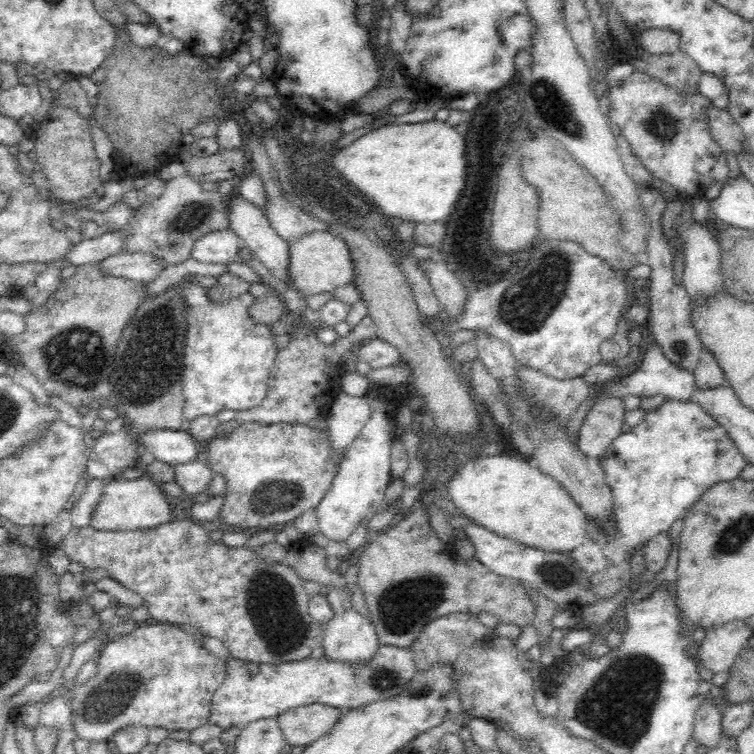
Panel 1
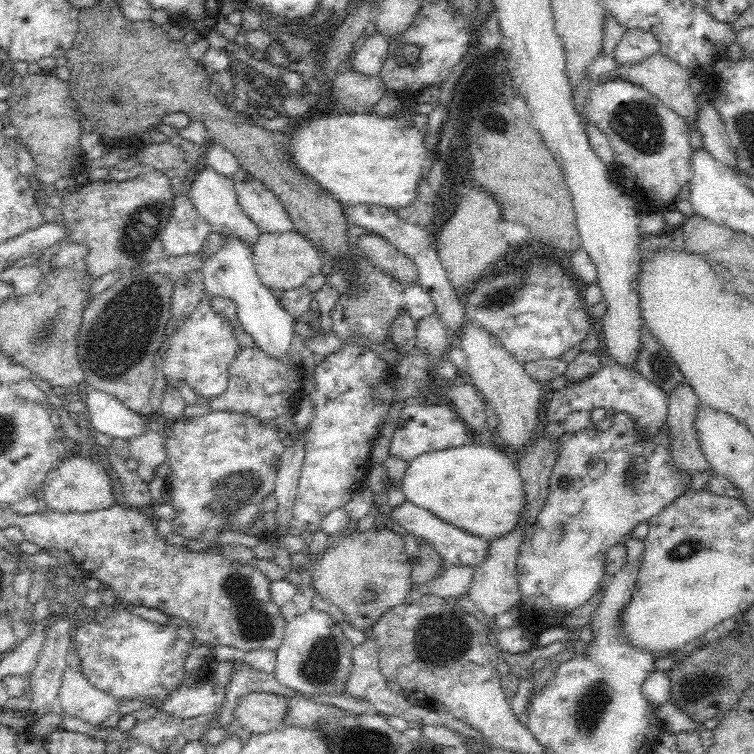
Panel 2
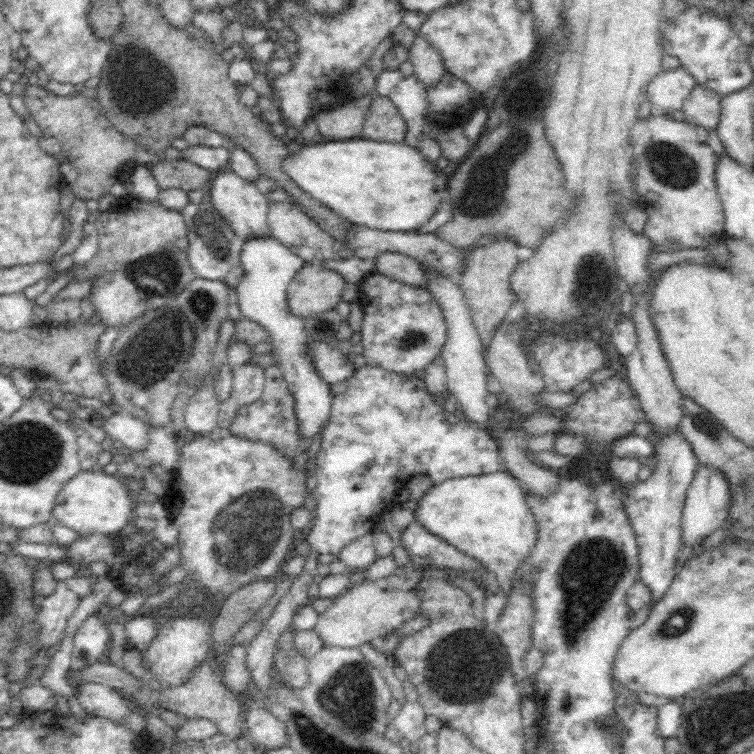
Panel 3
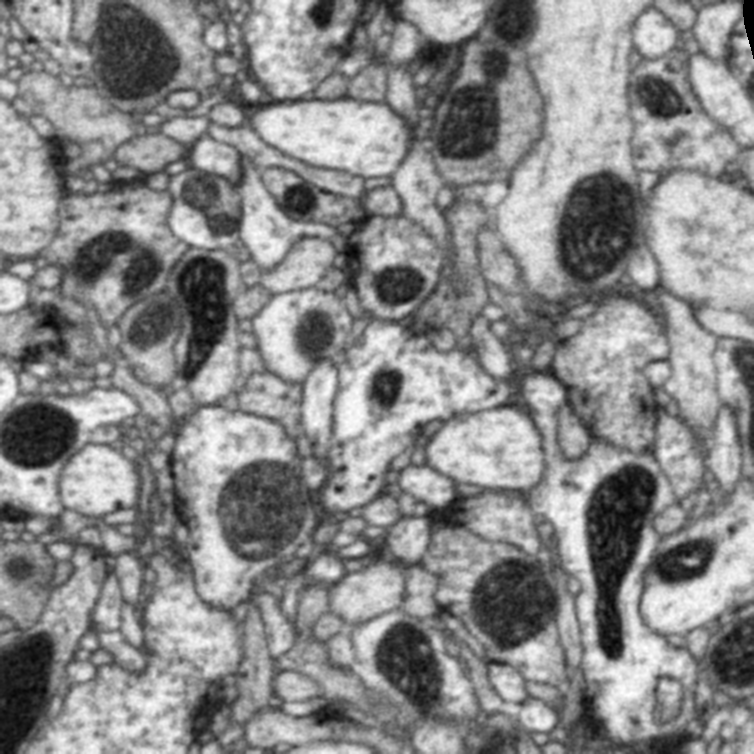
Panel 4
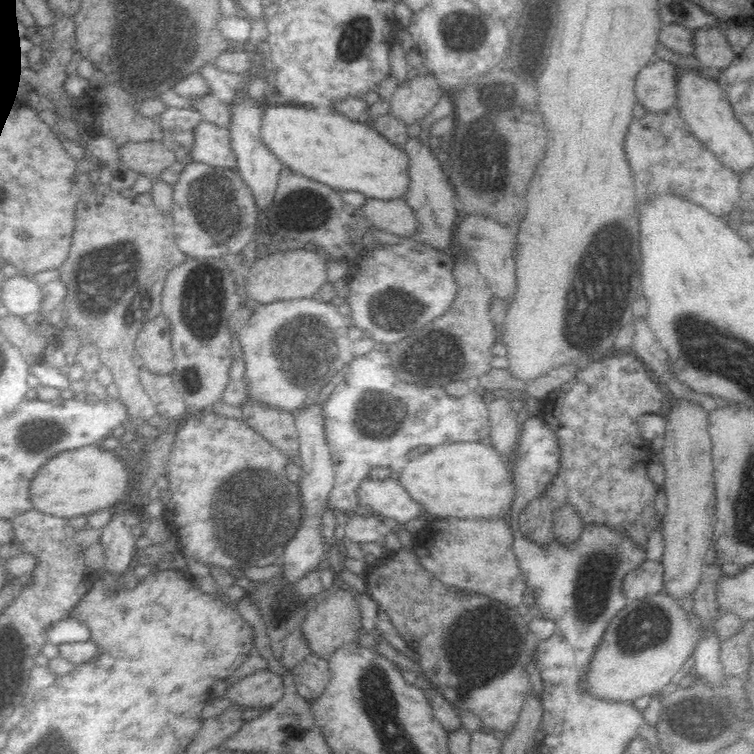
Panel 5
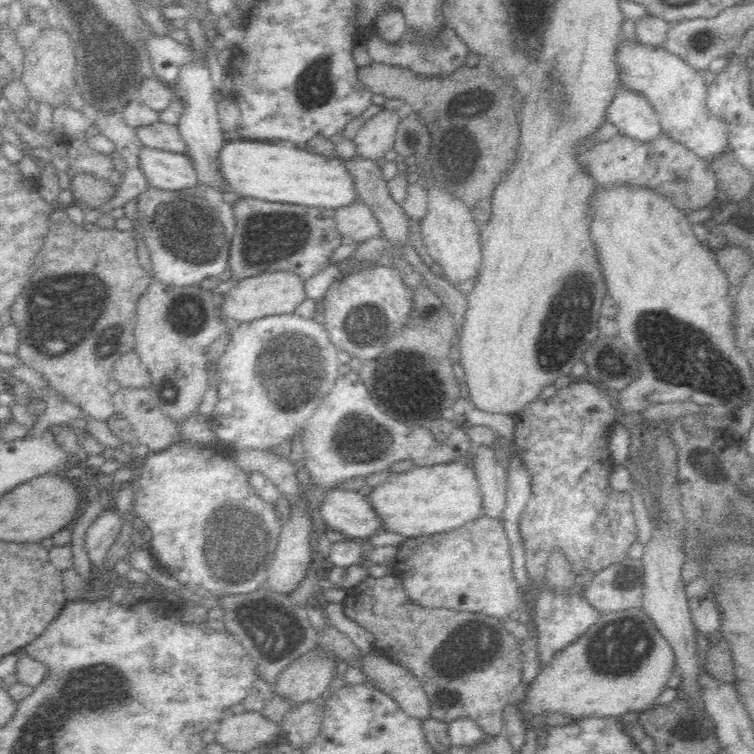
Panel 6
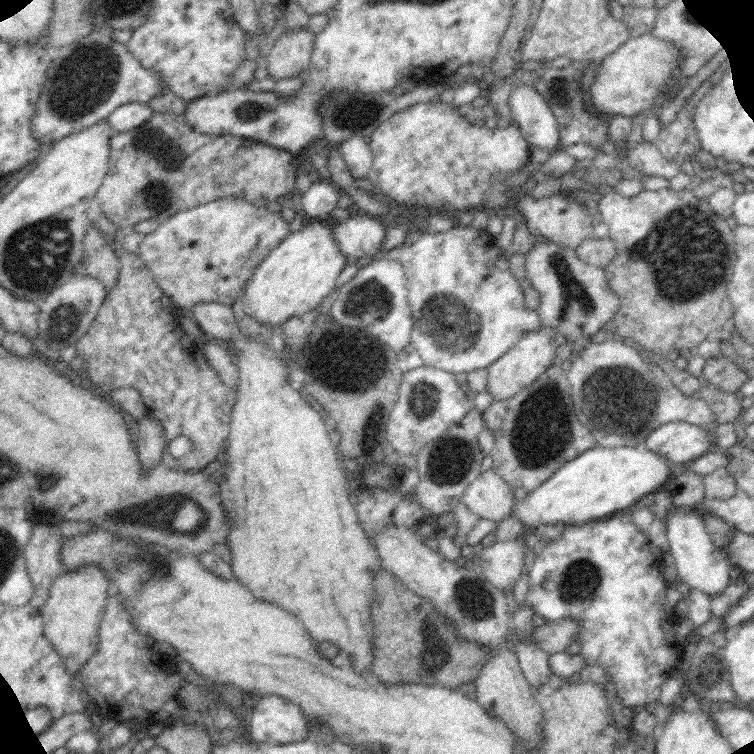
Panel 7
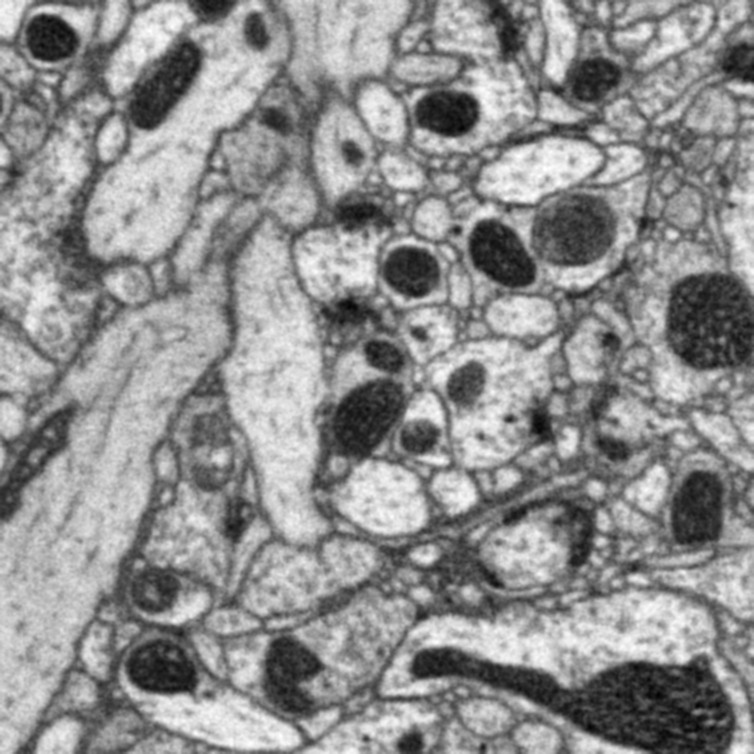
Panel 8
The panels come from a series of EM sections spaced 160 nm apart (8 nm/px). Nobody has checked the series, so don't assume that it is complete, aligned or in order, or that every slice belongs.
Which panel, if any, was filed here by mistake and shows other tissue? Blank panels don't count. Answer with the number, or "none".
none

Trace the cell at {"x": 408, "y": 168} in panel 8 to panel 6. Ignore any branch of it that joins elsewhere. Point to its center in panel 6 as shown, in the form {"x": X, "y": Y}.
{"x": 376, "y": 138}

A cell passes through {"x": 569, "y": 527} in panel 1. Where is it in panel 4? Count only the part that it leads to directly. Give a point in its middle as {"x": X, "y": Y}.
{"x": 500, "y": 448}

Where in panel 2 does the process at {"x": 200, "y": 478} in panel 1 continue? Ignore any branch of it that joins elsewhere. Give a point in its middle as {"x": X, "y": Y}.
{"x": 148, "y": 450}

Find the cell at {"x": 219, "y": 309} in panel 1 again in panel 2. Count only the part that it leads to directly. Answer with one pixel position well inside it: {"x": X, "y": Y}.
{"x": 201, "y": 354}

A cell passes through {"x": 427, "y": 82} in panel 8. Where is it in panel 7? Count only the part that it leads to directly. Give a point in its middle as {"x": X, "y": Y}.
{"x": 554, "y": 637}

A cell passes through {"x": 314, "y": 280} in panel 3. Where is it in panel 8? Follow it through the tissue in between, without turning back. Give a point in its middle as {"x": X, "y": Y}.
{"x": 534, "y": 316}

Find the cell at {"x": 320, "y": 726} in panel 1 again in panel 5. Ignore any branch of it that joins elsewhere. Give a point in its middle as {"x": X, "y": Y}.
{"x": 263, "y": 689}

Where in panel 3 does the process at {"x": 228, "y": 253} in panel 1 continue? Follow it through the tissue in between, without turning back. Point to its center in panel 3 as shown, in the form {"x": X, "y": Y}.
{"x": 215, "y": 248}

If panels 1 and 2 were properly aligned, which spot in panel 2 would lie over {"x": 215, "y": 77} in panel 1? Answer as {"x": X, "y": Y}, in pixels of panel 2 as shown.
{"x": 197, "y": 60}

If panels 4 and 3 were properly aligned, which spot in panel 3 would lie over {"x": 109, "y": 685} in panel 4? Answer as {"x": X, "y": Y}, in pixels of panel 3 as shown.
{"x": 56, "y": 711}

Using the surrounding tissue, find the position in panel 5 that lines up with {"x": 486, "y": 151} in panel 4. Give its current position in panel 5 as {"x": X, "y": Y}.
{"x": 505, "y": 194}

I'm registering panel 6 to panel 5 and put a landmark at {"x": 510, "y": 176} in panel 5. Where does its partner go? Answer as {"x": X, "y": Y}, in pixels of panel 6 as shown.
{"x": 484, "y": 184}

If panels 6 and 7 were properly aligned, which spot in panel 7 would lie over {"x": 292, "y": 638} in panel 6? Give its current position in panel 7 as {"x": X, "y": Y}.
{"x": 317, "y": 105}

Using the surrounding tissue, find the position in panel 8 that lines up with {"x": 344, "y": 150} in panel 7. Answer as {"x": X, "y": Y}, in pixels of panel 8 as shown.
{"x": 462, "y": 585}

